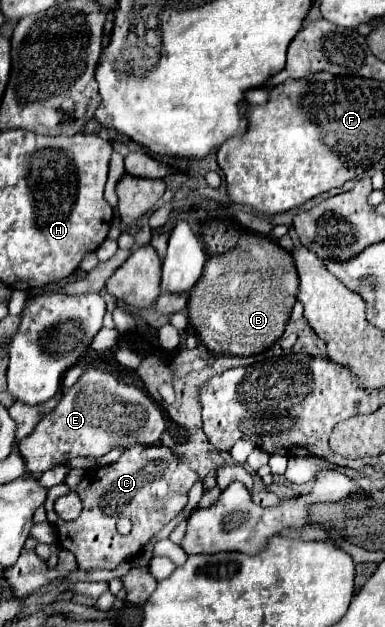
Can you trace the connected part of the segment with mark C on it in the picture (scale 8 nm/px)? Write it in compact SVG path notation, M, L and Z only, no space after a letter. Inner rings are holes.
M131 445L123 451L123 455L107 465L107 467L99 467L99 469L93 469L87 473L87 477L81 481L77 493L83 501L83 511L81 515L75 519L75 521L63 521L55 511L53 511L53 503L57 497L61 495L67 495L69 489L65 483L59 483L55 487L49 489L47 493L47 499L45 499L45 509L47 509L47 519L51 521L51 525L55 527L55 533L57 533L57 541L63 549L71 551L77 559L77 565L81 569L117 569L123 561L133 561L141 551L143 547L173 519L177 517L183 507L187 505L187 499L189 499L189 489L197 483L199 475L197 471L193 471L189 467L189 463L185 463L185 459L181 459L179 455L175 455L169 447L165 445ZM121 517L127 517L131 519L133 523L133 531L131 535L119 535L117 529L115 529L115 523L121 519Z

